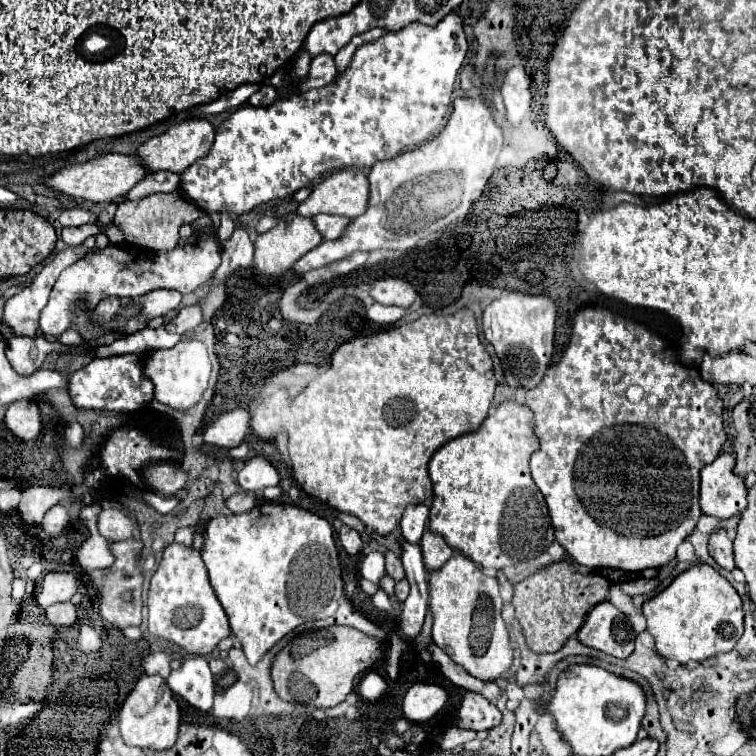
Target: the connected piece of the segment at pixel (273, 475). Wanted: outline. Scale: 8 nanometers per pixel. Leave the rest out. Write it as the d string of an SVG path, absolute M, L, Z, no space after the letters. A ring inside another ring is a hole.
M255 456L241 466L237 474L237 482L245 492L255 492L267 486L277 486L279 474L263 456Z

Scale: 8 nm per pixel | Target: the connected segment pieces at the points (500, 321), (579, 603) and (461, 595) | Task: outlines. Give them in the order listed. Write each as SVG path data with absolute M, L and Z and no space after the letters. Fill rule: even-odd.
M507 292L485 308L483 334L485 340L495 348L509 386L533 388L541 382L553 354L555 320L557 320L557 306L549 296Z
M569 560L553 562L513 584L513 608L533 652L557 652L583 624L595 602L607 600L609 582L603 576L581 576Z
M463 552L453 554L441 568L429 572L429 610L433 614L433 642L451 656L453 662L463 666L471 676L481 680L497 680L511 666L513 648L509 644L507 628L501 618L503 598L499 594L499 580L495 576L485 576L481 566L473 564Z

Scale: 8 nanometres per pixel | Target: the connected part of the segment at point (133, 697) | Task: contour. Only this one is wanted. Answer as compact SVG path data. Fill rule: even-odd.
M155 674L139 678L133 692L127 696L127 700L119 710L119 728L125 744L129 746L165 750L175 744L179 732L179 704L161 676Z

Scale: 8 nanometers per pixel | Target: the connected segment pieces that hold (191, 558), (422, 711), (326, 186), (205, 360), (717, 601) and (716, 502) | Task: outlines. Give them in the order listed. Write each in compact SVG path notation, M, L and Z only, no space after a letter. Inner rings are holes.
M177 542L165 548L163 560L159 562L157 572L151 578L149 592L147 592L147 610L149 610L147 626L151 636L179 646L185 654L197 654L197 656L209 654L221 638L227 638L231 634L227 614L209 584L207 568L201 560L201 552ZM185 608L199 610L199 620L191 626L179 624L179 618Z
M418 682L405 694L402 702L403 716L409 722L427 722L447 704L449 694L436 684Z
M339 170L313 186L307 200L299 204L295 216L311 218L315 214L339 214L355 218L367 210L369 182L361 170Z
M195 338L181 340L173 348L149 352L149 356L145 356L145 374L155 384L155 400L177 410L189 410L201 400L207 388L207 380L211 374L211 360L203 342Z
M705 562L681 572L663 592L643 604L647 632L655 638L655 650L679 664L701 662L709 656L731 652L743 634L741 596L715 568Z
M719 454L715 462L701 470L701 510L717 518L731 518L747 508L745 480L733 472L735 456Z

